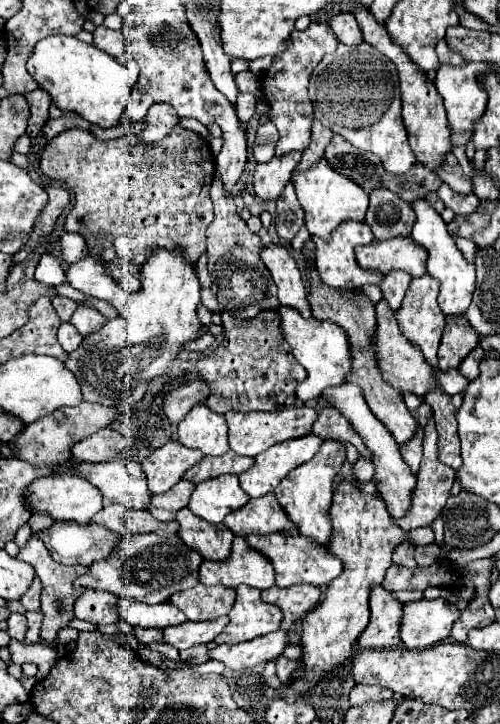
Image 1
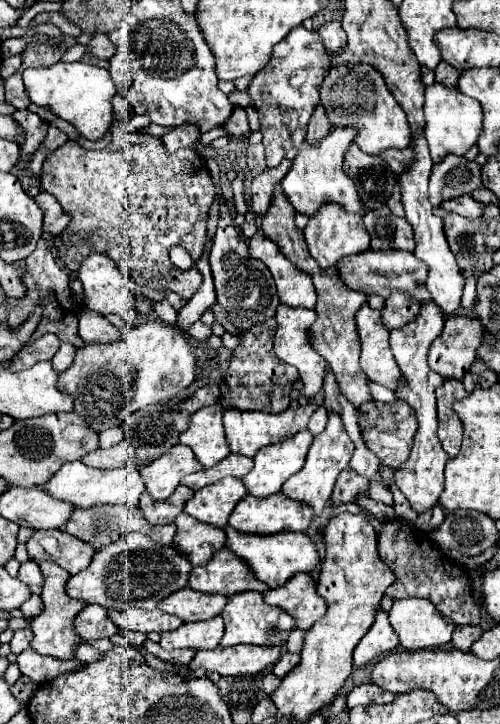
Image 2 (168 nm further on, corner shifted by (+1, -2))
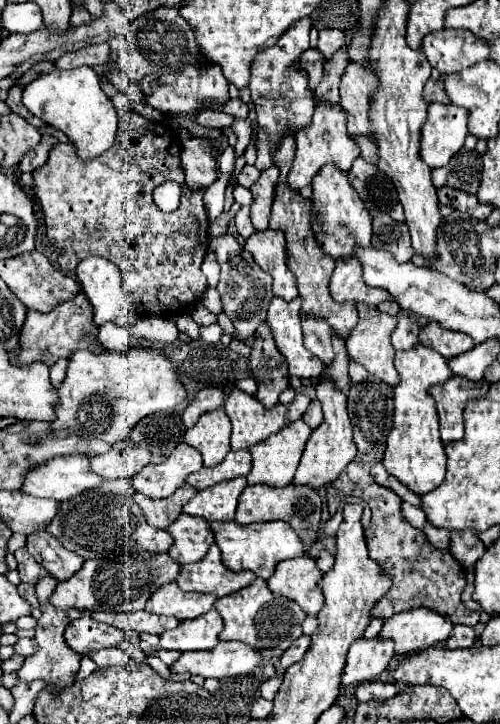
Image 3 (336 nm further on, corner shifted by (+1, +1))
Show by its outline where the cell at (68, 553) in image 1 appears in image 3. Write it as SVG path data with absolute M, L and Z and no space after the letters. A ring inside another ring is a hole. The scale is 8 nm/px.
M36 531L32 535L28 535L26 541L28 551L32 553L32 557L58 581L70 579L76 571L80 571L82 567L82 557L78 557L76 553L64 549L56 537L52 537L48 531Z

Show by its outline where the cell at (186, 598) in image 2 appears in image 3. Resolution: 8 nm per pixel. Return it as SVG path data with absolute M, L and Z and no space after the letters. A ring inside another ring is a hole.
M172 581L170 585L164 585L152 593L152 597L146 601L146 611L156 615L172 615L184 621L204 615L212 609L214 601L216 599L212 595L186 593L176 585L176 581Z

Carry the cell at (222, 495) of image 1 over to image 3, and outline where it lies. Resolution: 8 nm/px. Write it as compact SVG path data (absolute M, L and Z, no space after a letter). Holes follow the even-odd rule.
M236 477L230 481L216 483L208 489L198 491L198 495L192 497L192 501L188 501L182 511L188 515L202 517L210 523L212 521L232 521L236 513L238 497L246 485L248 485L246 477Z

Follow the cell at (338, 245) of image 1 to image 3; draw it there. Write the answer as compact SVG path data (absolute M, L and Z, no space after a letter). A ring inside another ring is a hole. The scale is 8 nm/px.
M324 165L320 173L316 173L312 181L312 199L316 205L316 221L314 229L318 235L318 241L324 249L324 253L332 257L342 257L342 255L352 255L352 237L360 241L360 245L370 245L372 237L372 217L368 215L362 199L354 191L354 187L348 181L348 175L338 169L336 165ZM340 225L348 225L348 229L340 229Z

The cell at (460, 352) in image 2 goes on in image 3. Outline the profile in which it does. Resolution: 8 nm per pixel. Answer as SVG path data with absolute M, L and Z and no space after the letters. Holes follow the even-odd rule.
M428 323L420 331L418 339L420 339L420 343L424 347L430 347L430 349L438 351L446 359L452 359L456 355L462 355L462 353L470 351L476 345L472 341L472 337L468 337L464 333L452 333L452 331L440 329L440 325L436 325L436 323Z

